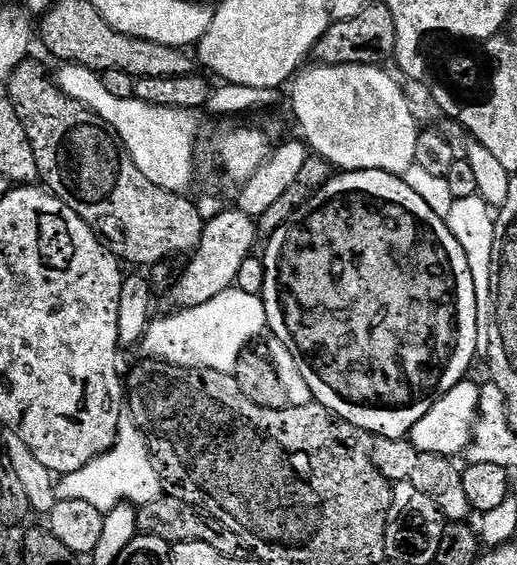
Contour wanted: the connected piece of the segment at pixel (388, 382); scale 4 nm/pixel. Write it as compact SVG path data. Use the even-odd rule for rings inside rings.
M345 171L332 174L331 180L324 187L318 188L308 199L307 204L277 233L266 240L267 252L262 252L264 265L264 289L261 294L267 326L270 334L285 343L293 353L306 384L312 390L314 402L321 404L353 425L360 433L380 439L407 439L413 425L433 409L433 405L453 385L464 382L468 378L467 370L471 362L477 358L477 293L473 289L473 273L469 273L469 257L465 257L465 249L453 237L447 227L447 221L437 217L429 205L425 205L422 197L417 197L409 185L398 175L390 175L384 171Z

